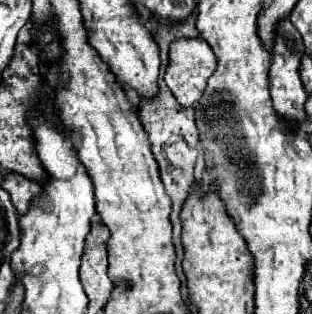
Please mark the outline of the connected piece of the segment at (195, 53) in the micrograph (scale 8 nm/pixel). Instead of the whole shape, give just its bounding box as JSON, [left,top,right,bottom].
[165,38,217,108]

